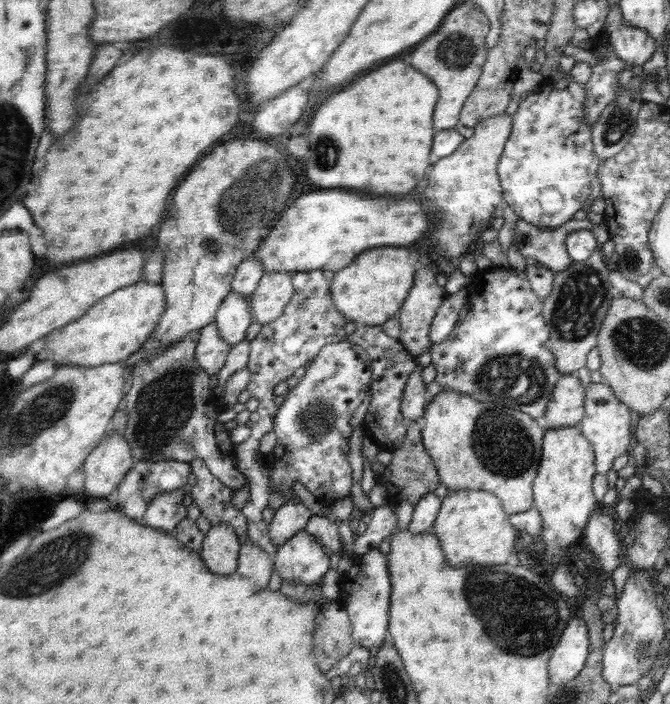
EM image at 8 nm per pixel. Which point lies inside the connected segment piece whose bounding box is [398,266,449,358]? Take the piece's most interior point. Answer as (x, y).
(418, 314)

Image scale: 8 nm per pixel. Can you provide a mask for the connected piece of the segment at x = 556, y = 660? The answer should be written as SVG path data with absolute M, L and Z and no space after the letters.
M572 618L548 662L548 674L552 684L564 684L574 680L584 668L588 650L590 645L587 627L582 620Z

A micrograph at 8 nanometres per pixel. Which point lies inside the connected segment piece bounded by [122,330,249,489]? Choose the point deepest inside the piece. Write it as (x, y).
(166, 401)

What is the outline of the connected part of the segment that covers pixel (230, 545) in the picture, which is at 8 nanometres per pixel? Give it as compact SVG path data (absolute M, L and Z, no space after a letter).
M224 522L207 534L201 558L213 574L234 575L240 569L242 546L236 530Z

